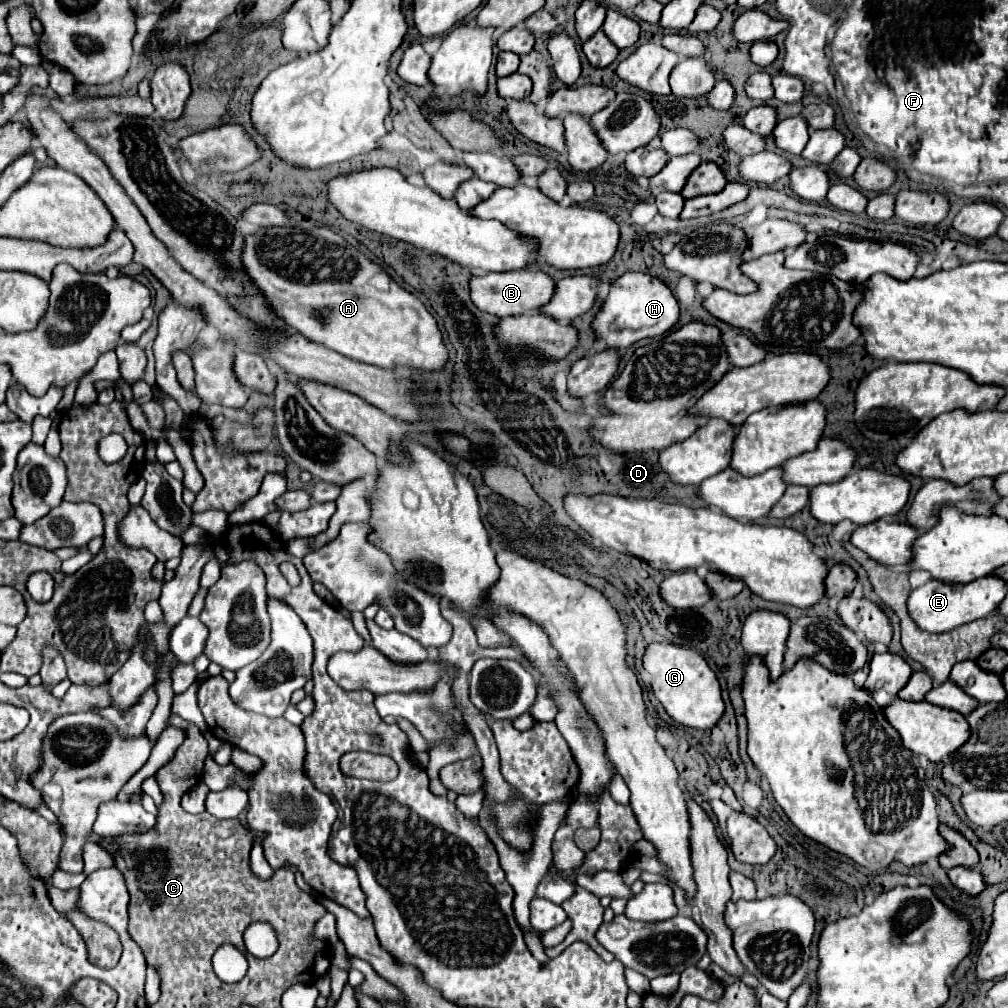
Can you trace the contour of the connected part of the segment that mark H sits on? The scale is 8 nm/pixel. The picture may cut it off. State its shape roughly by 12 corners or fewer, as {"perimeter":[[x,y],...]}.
{"perimeter":[[626,272],[600,308],[604,348],[666,334],[680,304],[660,278]]}

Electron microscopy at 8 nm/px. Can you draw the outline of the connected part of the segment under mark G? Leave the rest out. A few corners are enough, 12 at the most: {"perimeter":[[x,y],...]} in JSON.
{"perimeter":[[650,644],[644,668],[666,712],[710,730],[724,714],[704,656]]}

